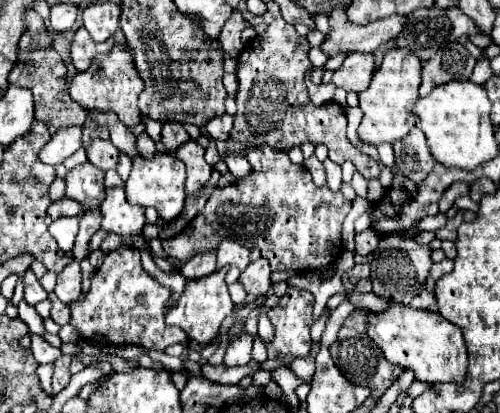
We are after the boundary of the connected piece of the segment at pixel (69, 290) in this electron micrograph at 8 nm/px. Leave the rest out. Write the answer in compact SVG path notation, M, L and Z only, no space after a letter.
M80 262L68 264L68 266L58 274L58 282L56 282L54 294L56 294L64 304L74 302L74 300L82 294L82 270L80 270Z

